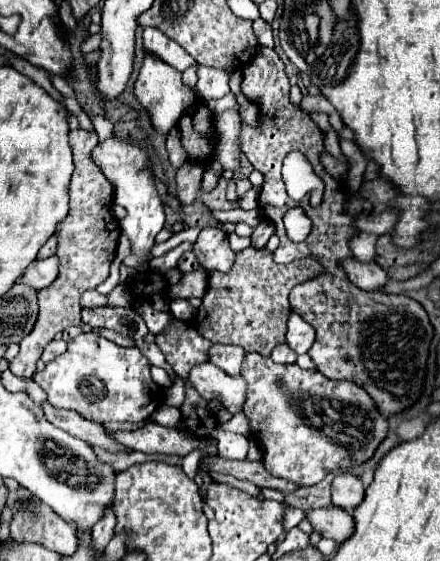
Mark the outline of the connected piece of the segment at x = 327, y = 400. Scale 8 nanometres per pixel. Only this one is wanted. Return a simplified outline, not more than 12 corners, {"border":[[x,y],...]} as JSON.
{"border":[[247,353],[245,415],[275,477],[373,457],[369,393]]}

